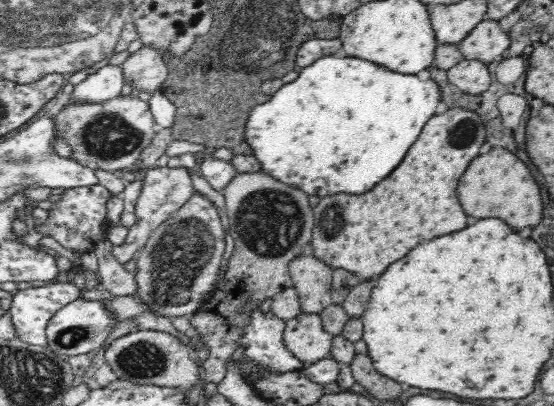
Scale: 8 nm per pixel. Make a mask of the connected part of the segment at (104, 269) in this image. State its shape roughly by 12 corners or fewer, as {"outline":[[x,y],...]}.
{"outline":[[108,238],[93,252],[101,287],[114,297],[136,293],[134,273],[114,258]]}

